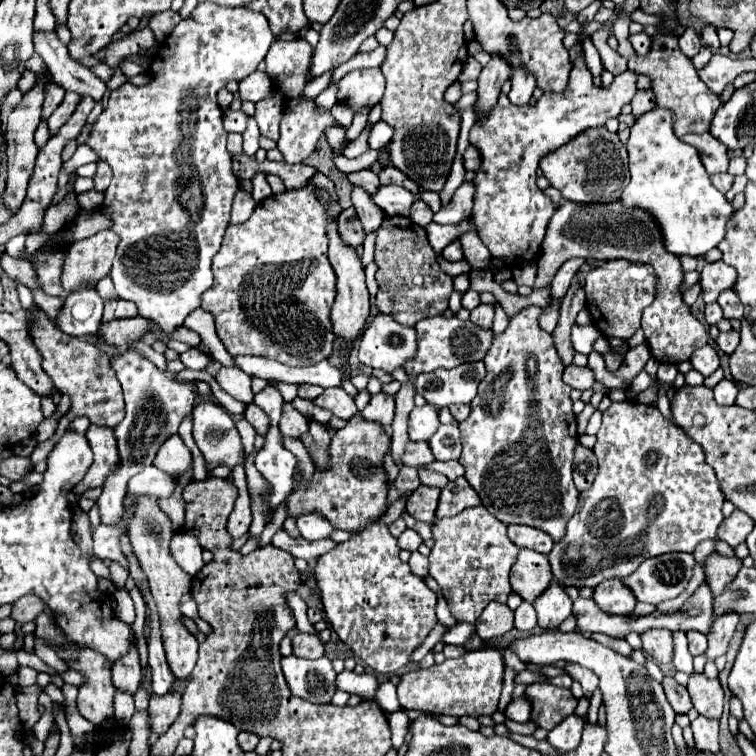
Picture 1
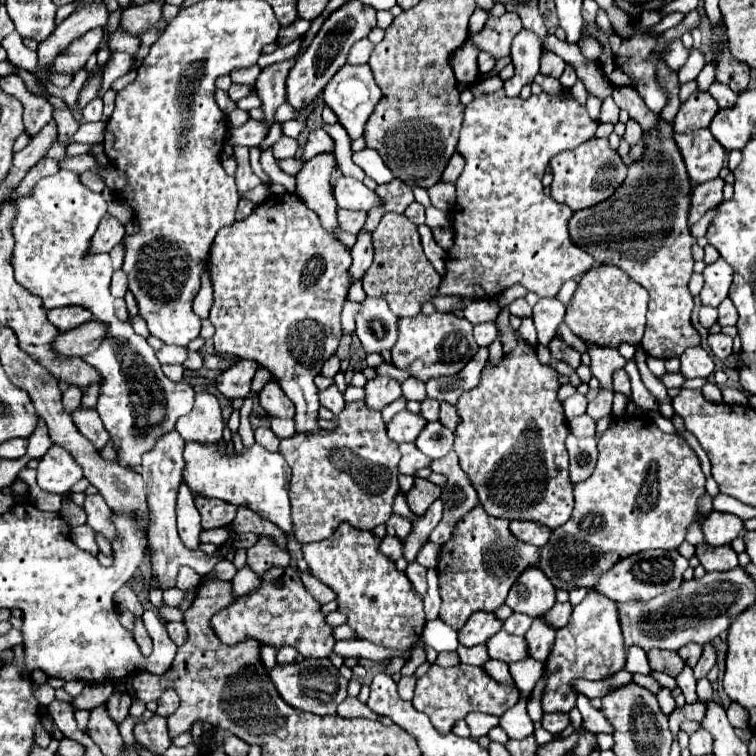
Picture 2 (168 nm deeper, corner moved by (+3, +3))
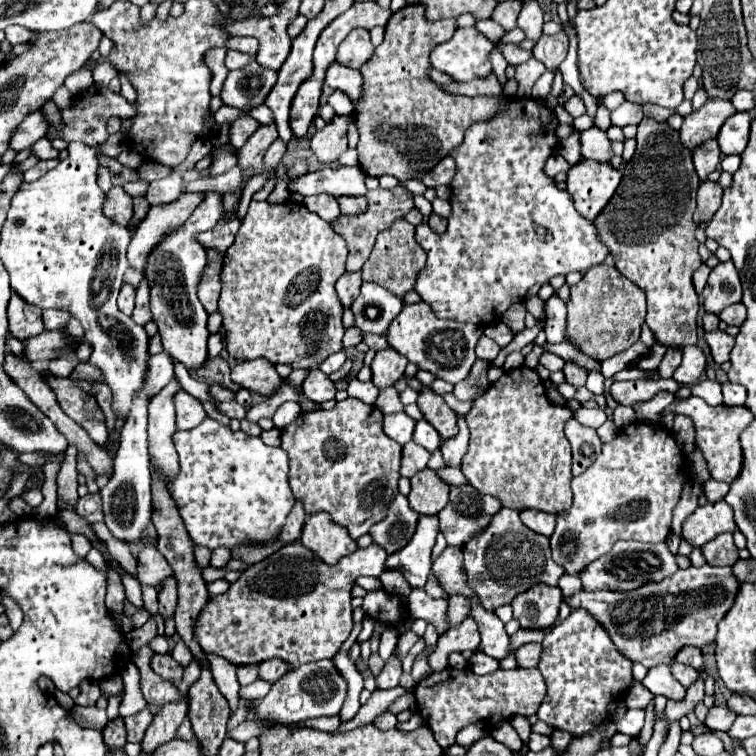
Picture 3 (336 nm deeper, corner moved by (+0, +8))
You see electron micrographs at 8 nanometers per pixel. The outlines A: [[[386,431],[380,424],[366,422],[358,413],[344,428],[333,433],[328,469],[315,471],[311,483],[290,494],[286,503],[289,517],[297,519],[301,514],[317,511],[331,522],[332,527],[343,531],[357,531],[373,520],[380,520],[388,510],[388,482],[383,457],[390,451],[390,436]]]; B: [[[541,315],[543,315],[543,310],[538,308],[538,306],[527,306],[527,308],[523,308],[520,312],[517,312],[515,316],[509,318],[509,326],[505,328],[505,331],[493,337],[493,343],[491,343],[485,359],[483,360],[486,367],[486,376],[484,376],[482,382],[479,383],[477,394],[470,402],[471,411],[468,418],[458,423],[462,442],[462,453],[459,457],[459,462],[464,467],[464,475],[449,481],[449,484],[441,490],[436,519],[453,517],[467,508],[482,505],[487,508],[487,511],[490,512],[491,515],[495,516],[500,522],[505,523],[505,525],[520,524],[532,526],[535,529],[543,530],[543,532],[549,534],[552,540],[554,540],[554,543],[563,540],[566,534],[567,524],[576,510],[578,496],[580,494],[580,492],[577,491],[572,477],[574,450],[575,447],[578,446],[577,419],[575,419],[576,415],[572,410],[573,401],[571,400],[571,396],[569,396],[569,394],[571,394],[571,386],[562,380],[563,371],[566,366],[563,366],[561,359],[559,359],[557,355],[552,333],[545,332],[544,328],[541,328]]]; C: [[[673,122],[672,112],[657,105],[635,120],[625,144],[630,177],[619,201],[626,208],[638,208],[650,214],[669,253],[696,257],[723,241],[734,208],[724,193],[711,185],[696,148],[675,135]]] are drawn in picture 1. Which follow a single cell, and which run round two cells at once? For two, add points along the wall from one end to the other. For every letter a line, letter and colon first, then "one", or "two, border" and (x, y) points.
A: one
B: two, border (464, 475), (464, 478), (482, 504)
C: one

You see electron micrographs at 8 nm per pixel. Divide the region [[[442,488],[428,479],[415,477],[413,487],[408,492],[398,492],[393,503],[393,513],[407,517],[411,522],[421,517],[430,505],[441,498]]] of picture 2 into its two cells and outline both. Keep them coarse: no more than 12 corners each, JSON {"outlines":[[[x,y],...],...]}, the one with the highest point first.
{"outlines":[[[415,477],[405,493],[411,513],[417,518],[441,498],[442,488]],[[398,492],[393,503],[393,513],[407,517],[411,522],[417,516],[411,513],[405,493]]]}

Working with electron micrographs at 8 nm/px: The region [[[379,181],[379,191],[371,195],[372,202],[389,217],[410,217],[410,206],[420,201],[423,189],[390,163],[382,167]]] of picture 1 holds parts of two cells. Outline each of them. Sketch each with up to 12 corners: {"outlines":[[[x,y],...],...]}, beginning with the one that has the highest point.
{"outlines":[[[389,163],[379,174],[380,185],[418,191],[415,181]],[[380,185],[372,202],[389,217],[410,217],[423,189]]]}

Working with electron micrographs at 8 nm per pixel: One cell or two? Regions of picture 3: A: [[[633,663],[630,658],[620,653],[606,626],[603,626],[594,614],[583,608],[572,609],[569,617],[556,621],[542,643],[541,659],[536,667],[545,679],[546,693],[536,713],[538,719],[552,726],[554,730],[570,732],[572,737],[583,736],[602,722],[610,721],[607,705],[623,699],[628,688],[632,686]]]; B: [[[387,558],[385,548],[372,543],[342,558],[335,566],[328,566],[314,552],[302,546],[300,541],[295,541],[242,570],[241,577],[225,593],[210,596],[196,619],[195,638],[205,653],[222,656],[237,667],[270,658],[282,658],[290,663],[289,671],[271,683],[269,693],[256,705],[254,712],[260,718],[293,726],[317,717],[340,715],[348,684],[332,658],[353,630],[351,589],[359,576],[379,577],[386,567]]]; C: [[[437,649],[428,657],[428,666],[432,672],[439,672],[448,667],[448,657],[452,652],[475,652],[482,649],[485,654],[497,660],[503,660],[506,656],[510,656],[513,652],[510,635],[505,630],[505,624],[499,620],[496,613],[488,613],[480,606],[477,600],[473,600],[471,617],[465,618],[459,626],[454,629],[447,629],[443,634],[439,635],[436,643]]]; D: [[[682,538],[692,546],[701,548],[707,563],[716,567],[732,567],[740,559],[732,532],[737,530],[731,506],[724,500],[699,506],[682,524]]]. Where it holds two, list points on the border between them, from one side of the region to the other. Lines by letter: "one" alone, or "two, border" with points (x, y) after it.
A: one
B: two, border (331, 659), (324, 657), (316, 661), (301, 663), (290, 669)
C: two, border (471, 616), (480, 635), (481, 647)
D: two, border (731, 533), (725, 532), (716, 535), (699, 547)

